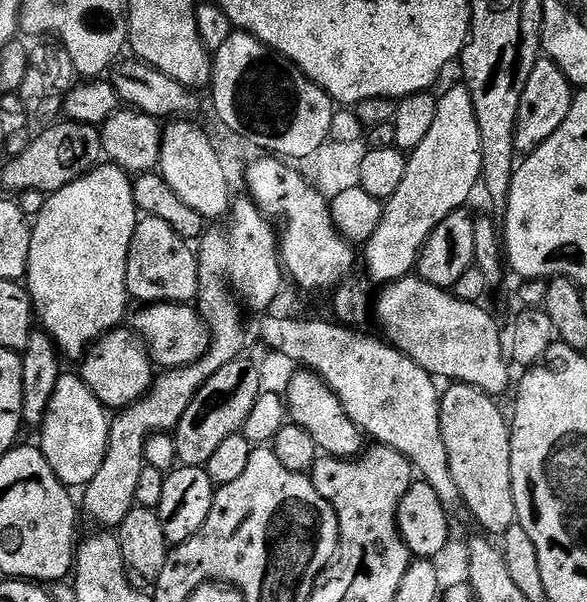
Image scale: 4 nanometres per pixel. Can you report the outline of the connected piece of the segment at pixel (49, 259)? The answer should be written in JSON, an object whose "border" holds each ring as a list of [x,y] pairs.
{"border":[[[101,163],[92,169],[85,177],[80,177],[74,183],[59,189],[57,193],[51,194],[45,200],[42,211],[34,218],[32,225],[32,238],[30,239],[30,255],[28,256],[28,272],[26,274],[26,288],[32,297],[32,308],[35,320],[39,328],[48,334],[48,338],[56,344],[57,349],[65,358],[83,358],[90,346],[99,337],[104,337],[111,329],[117,328],[124,317],[124,312],[130,306],[128,296],[128,285],[126,283],[126,267],[128,266],[128,256],[130,255],[130,243],[136,230],[138,220],[138,210],[134,203],[134,191],[132,190],[133,178],[111,163]]]}

